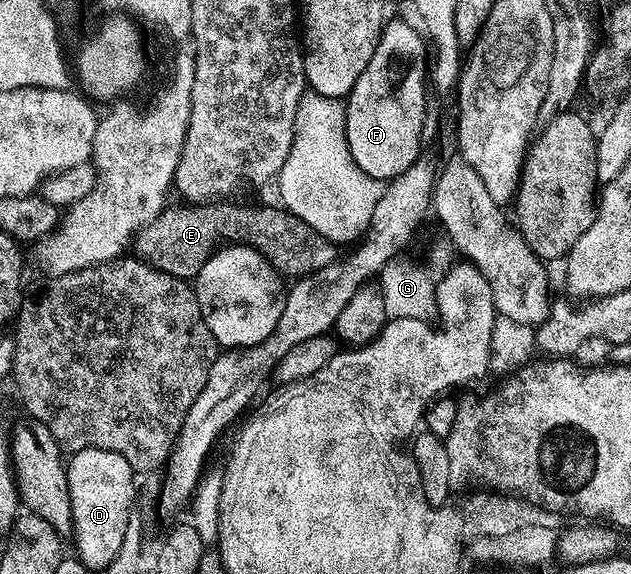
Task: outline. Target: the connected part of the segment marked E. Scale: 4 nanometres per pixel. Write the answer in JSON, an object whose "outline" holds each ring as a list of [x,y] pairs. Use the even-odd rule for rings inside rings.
{"outline":[[[213,201],[199,205],[165,206],[158,217],[150,220],[134,240],[134,255],[154,269],[170,273],[185,281],[195,280],[206,261],[224,245],[252,247],[281,277],[300,279],[326,269],[338,258],[337,244],[331,243],[306,221],[283,206],[247,207],[240,201]]]}

